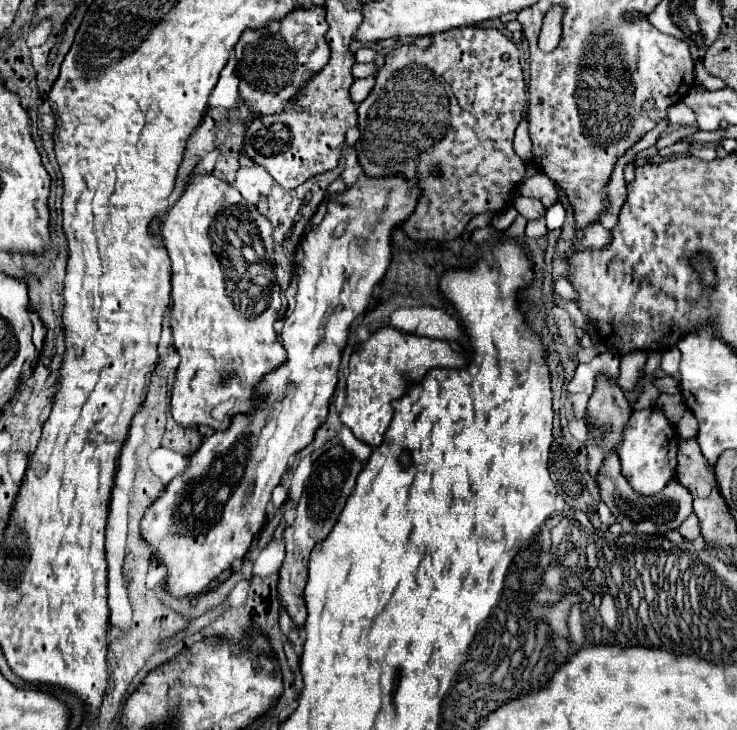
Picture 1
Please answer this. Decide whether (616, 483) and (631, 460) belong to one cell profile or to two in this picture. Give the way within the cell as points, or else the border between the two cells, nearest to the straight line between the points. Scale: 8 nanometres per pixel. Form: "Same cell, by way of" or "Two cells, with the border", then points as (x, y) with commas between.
Two cells, with the border (615, 450), (621, 462), (621, 471), (624, 478), (642, 496), (658, 494), (675, 479)

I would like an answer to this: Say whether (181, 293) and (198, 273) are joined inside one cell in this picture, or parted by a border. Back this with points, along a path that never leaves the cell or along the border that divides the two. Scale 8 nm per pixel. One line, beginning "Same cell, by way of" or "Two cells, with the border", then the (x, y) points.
Same cell, by way of (188, 282)

